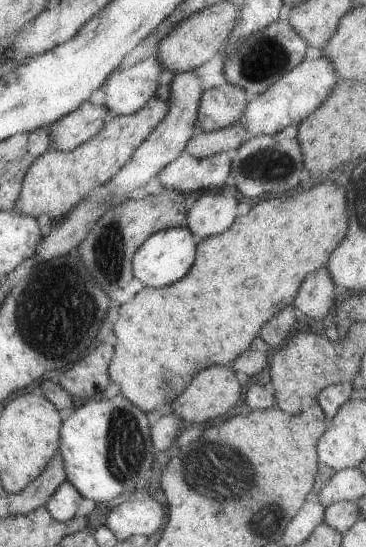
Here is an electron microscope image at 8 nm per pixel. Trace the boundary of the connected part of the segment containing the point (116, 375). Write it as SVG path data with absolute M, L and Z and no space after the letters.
M322 180L312 182L300 189L292 190L288 196L280 198L264 198L254 201L250 209L244 215L237 215L230 223L230 226L220 234L203 238L195 245L195 255L190 270L180 280L173 282L165 287L143 287L136 292L128 302L124 302L118 308L118 318L114 322L114 334L116 334L116 346L113 346L113 355L107 366L107 375L110 383L116 383L119 386L119 393L134 406L137 406L143 413L154 409L165 409L169 402L172 402L190 382L190 379L203 368L210 365L230 364L239 354L242 354L248 344L257 337L260 326L269 318L272 318L277 312L280 312L285 306L291 304L292 299L297 293L302 279L313 270L325 266L330 253L338 246L342 240L347 227L347 216L344 212L345 188L338 182Z

